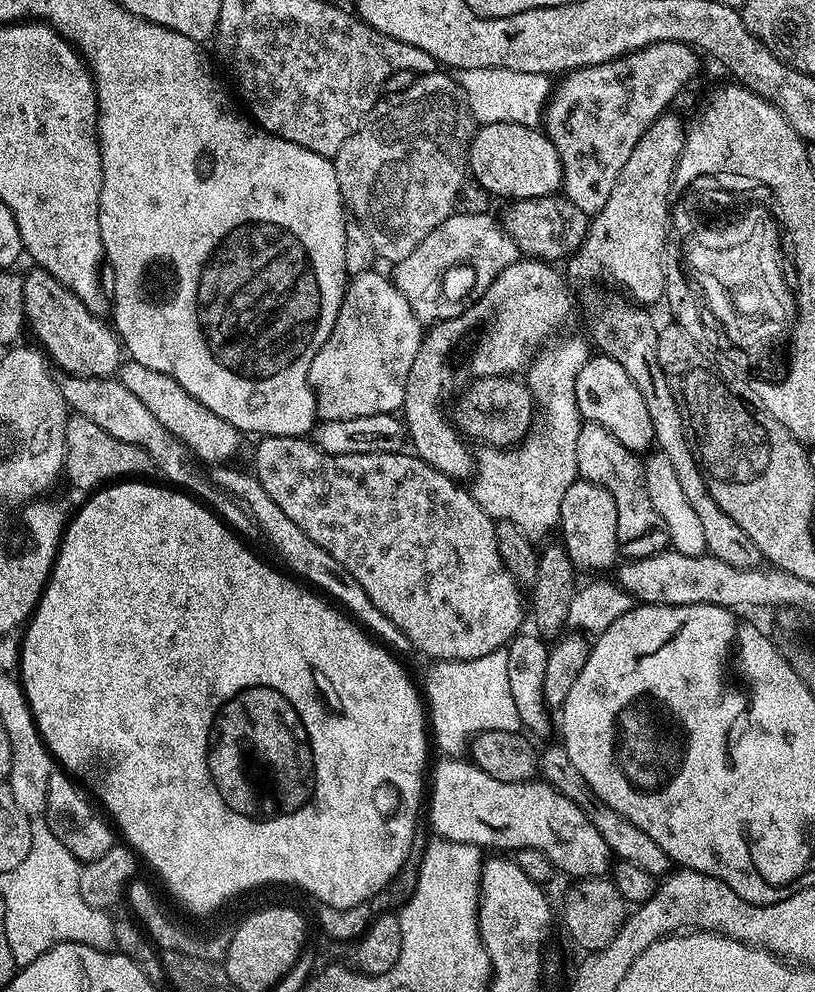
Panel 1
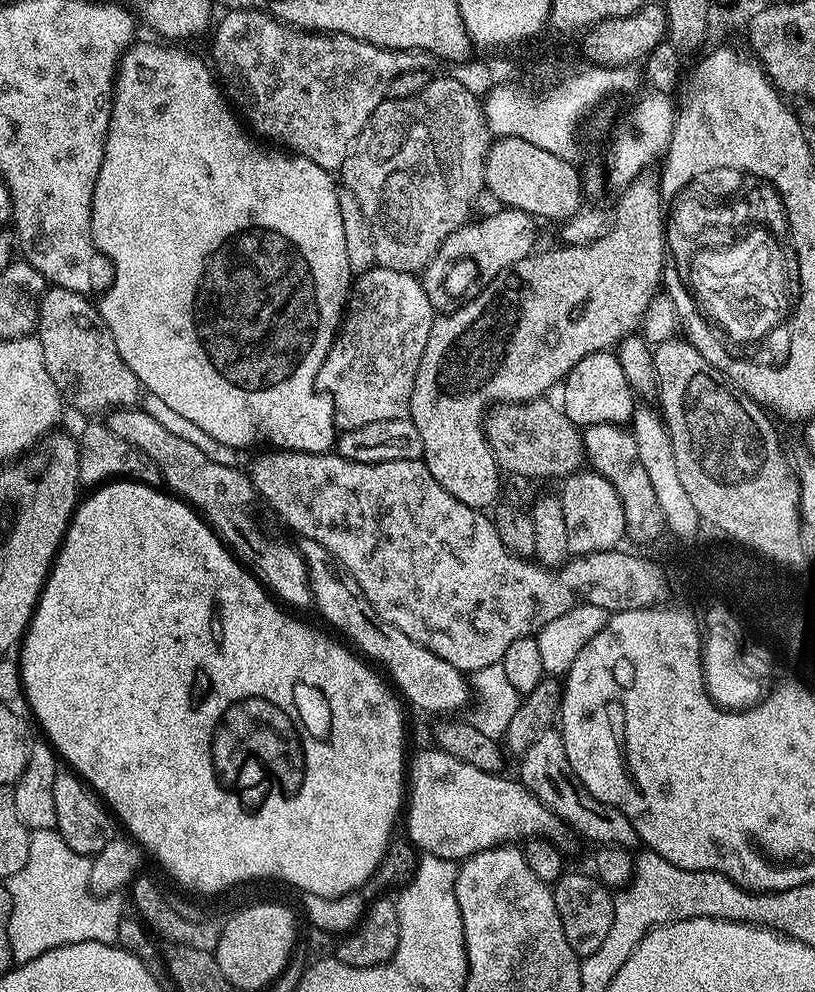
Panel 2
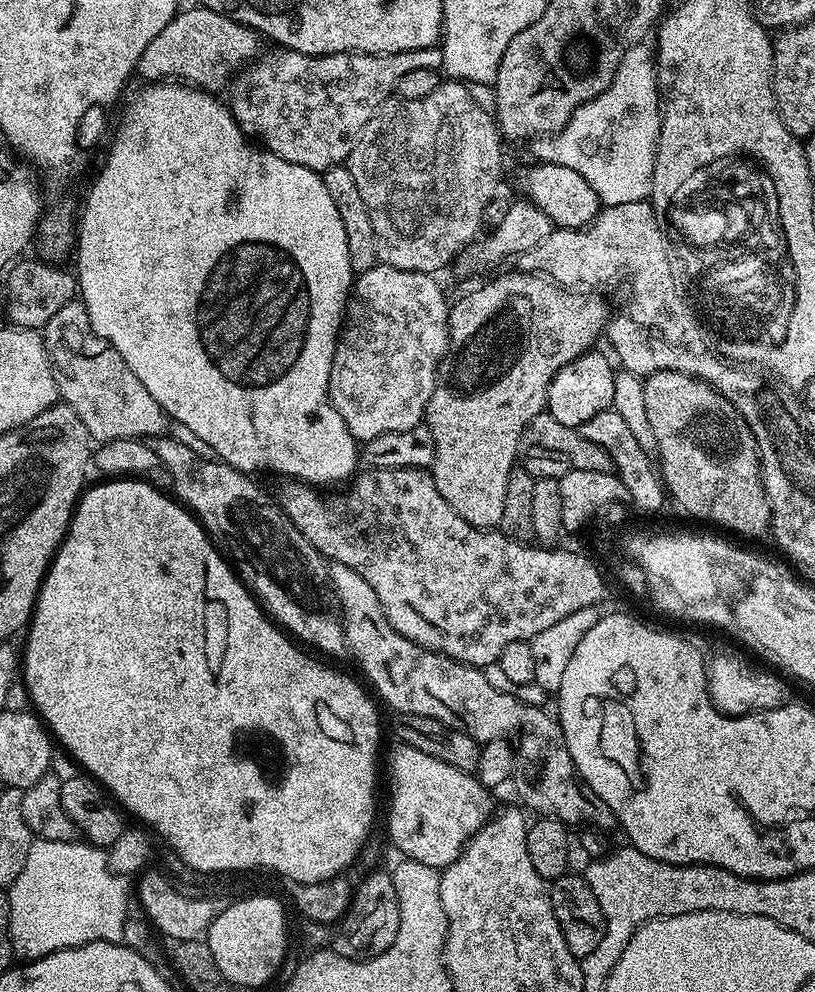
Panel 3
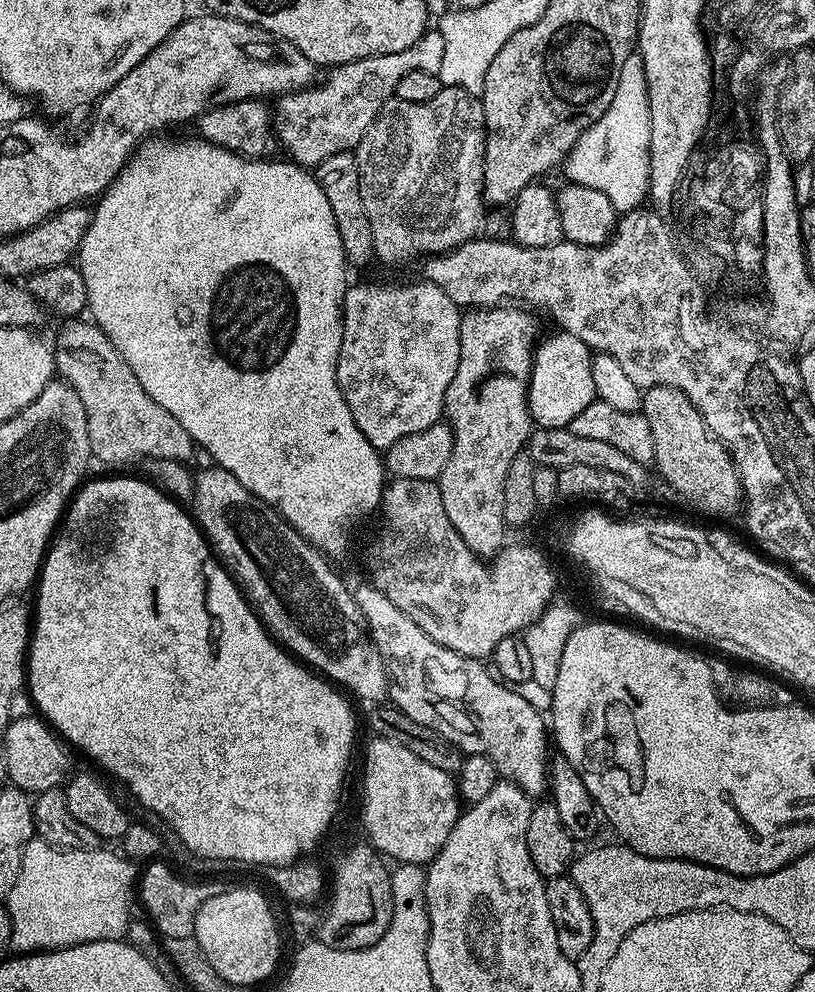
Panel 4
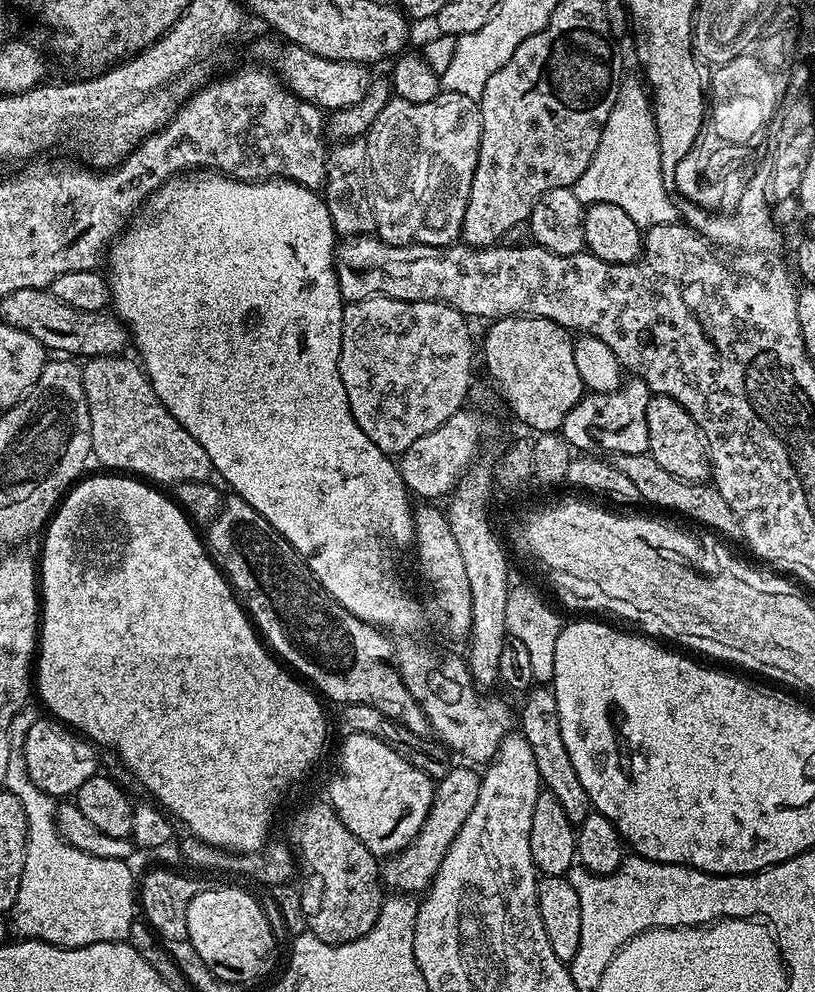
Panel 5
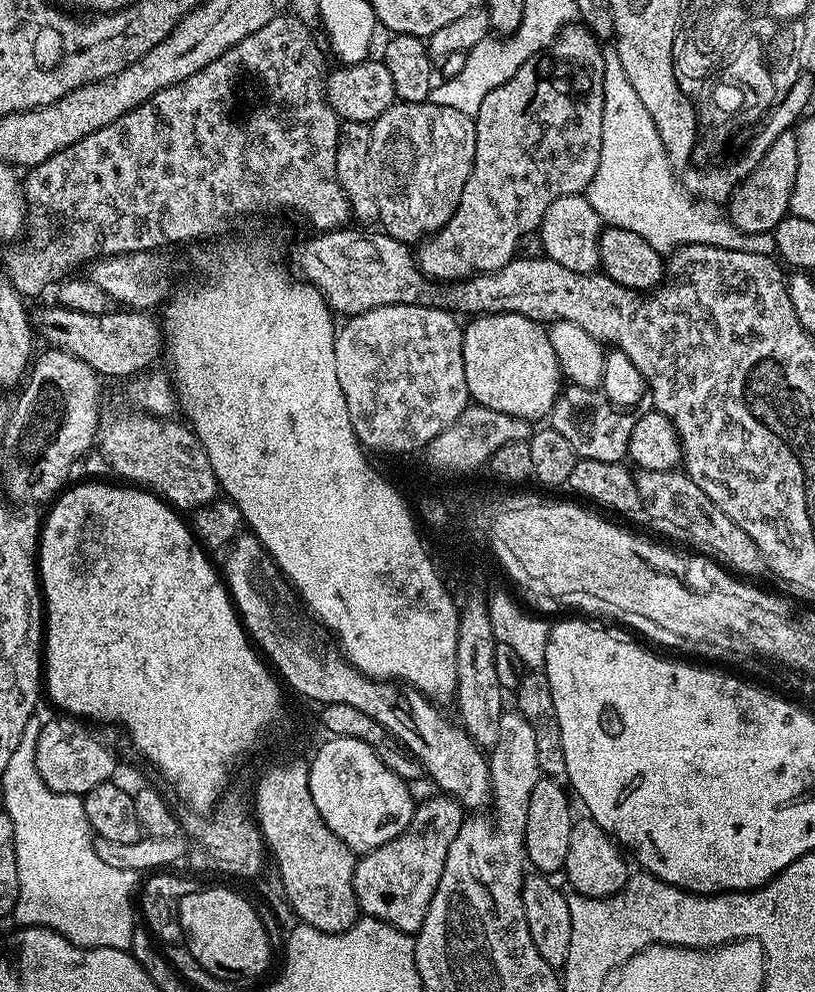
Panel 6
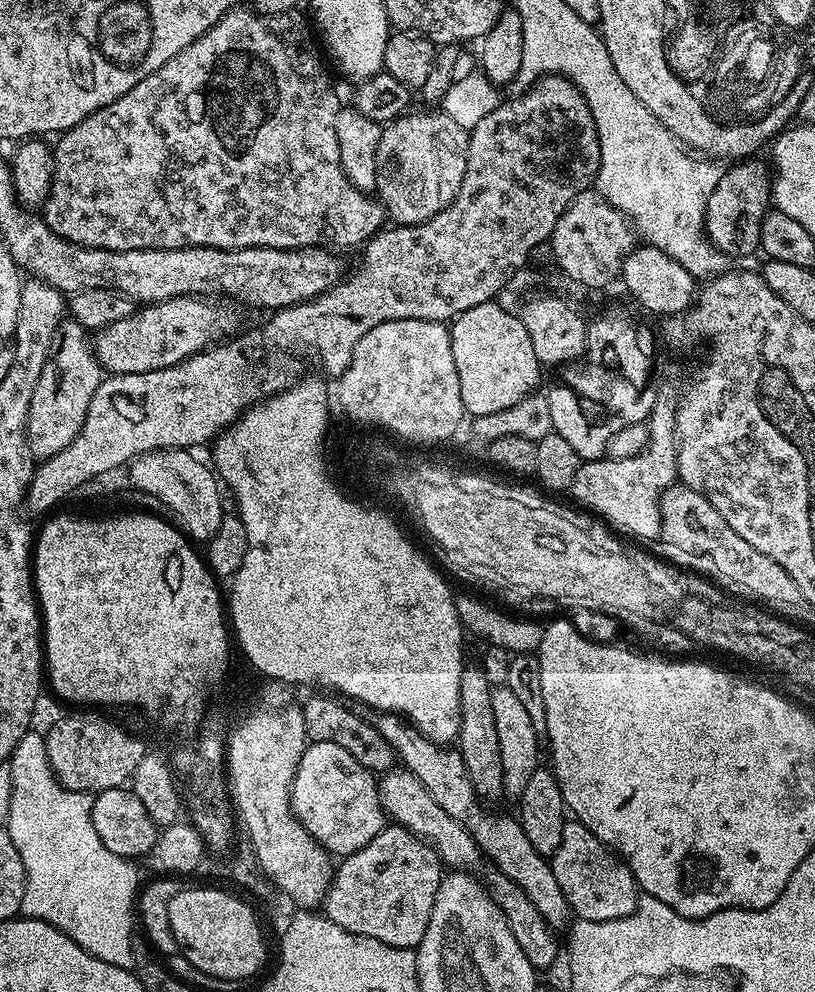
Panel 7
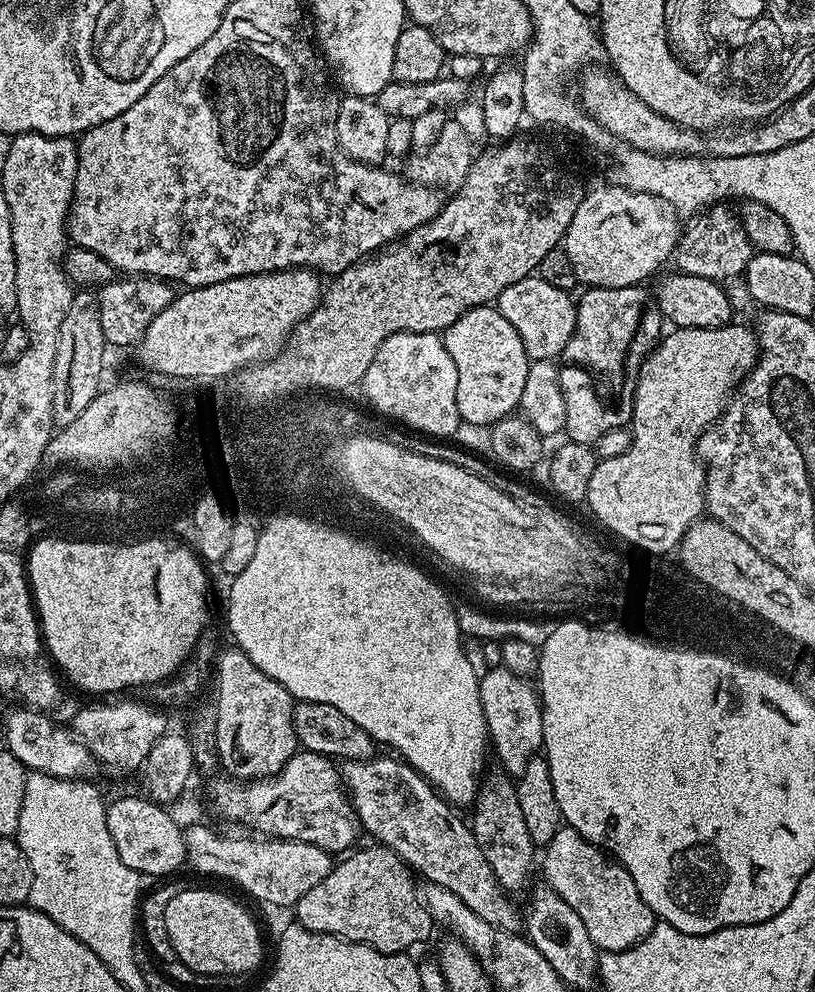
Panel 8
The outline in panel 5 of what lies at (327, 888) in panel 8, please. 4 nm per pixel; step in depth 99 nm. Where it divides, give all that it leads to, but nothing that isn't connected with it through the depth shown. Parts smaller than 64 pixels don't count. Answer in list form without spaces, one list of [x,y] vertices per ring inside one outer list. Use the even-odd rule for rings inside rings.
[[[449,767],[445,776],[435,781],[436,793],[432,799],[430,814],[422,824],[422,830],[397,855],[389,856],[382,864],[382,880],[400,894],[423,894],[432,884],[438,866],[442,866],[442,858],[446,858],[446,850],[450,850],[450,842],[458,838],[458,830],[470,818],[470,810],[478,803],[481,773],[475,767]]]

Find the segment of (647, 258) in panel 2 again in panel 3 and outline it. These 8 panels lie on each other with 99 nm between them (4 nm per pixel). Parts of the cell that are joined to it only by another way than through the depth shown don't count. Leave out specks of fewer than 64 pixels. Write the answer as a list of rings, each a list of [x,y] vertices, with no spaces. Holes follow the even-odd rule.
[[[515,270],[506,272],[502,276],[496,276],[489,284],[468,292],[460,301],[453,303],[448,309],[448,349],[442,358],[440,368],[436,371],[436,385],[434,394],[430,394],[430,402],[424,411],[424,423],[428,425],[430,434],[434,434],[434,462],[431,466],[431,474],[434,478],[434,486],[438,486],[438,494],[446,498],[446,502],[470,526],[485,530],[495,529],[502,522],[502,509],[506,502],[506,482],[510,479],[510,470],[517,467],[518,453],[520,451],[520,439],[526,430],[528,423],[536,416],[541,415],[548,407],[548,391],[550,382],[566,366],[585,352],[593,351],[596,339],[605,335],[610,319],[610,308],[600,294],[569,294],[562,290],[561,285],[553,284],[551,279],[540,274],[533,274],[528,270]]]

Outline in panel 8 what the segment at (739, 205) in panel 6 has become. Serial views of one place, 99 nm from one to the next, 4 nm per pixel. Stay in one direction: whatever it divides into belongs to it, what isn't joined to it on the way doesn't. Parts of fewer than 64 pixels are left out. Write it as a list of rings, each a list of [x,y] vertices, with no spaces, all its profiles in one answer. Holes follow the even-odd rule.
[[[724,202],[711,205],[707,211],[695,217],[697,220],[689,228],[687,225],[683,229],[674,253],[674,264],[679,271],[694,274],[698,278],[725,282],[731,276],[739,277],[748,268],[754,255],[752,243],[740,224],[739,215],[733,209],[731,212],[726,205]]]

